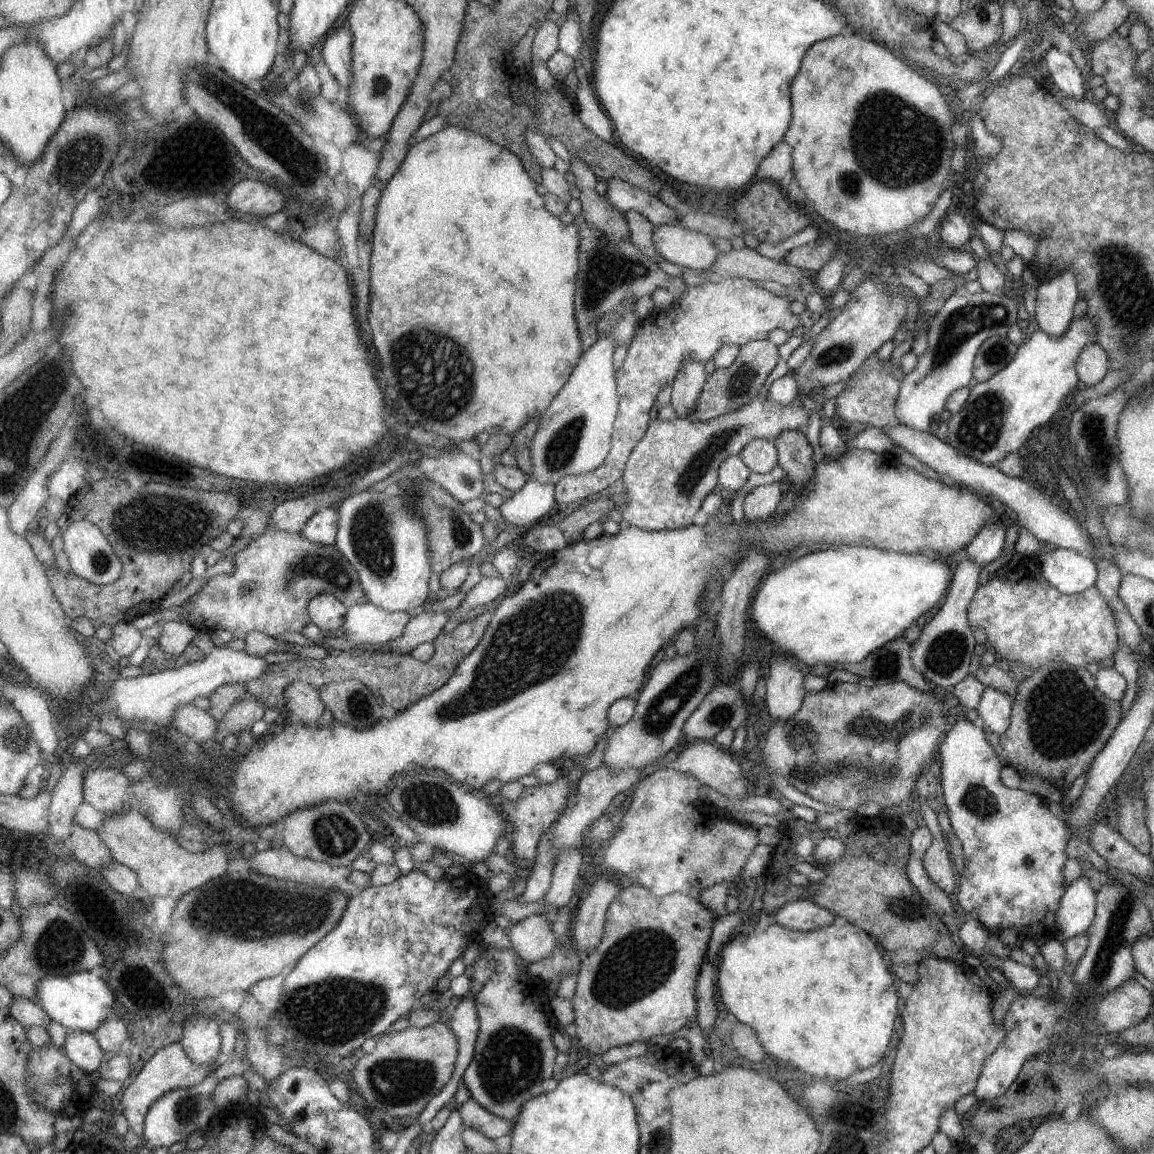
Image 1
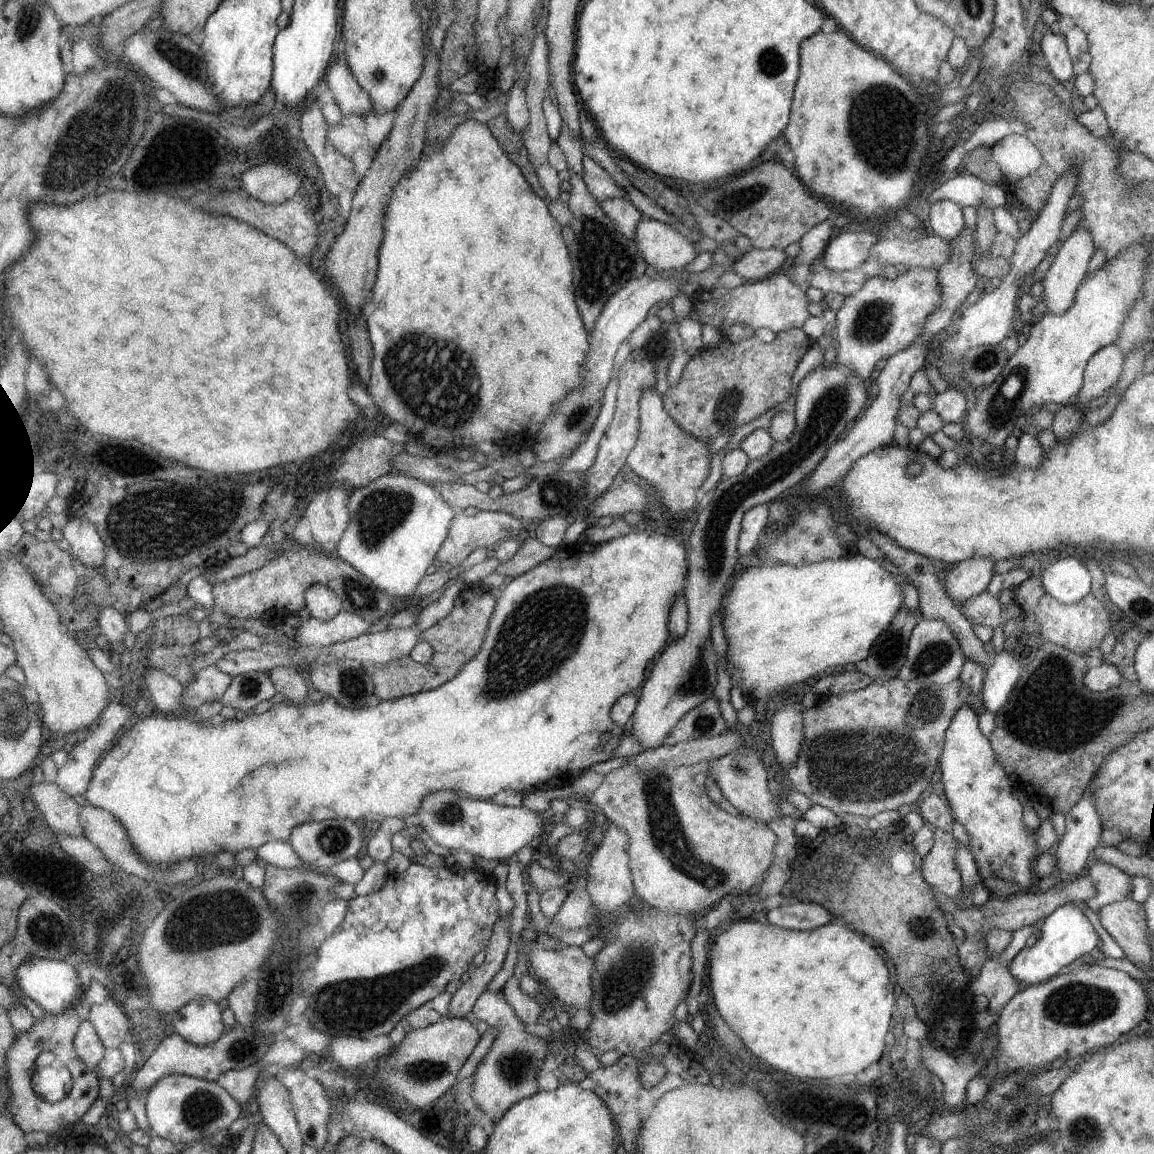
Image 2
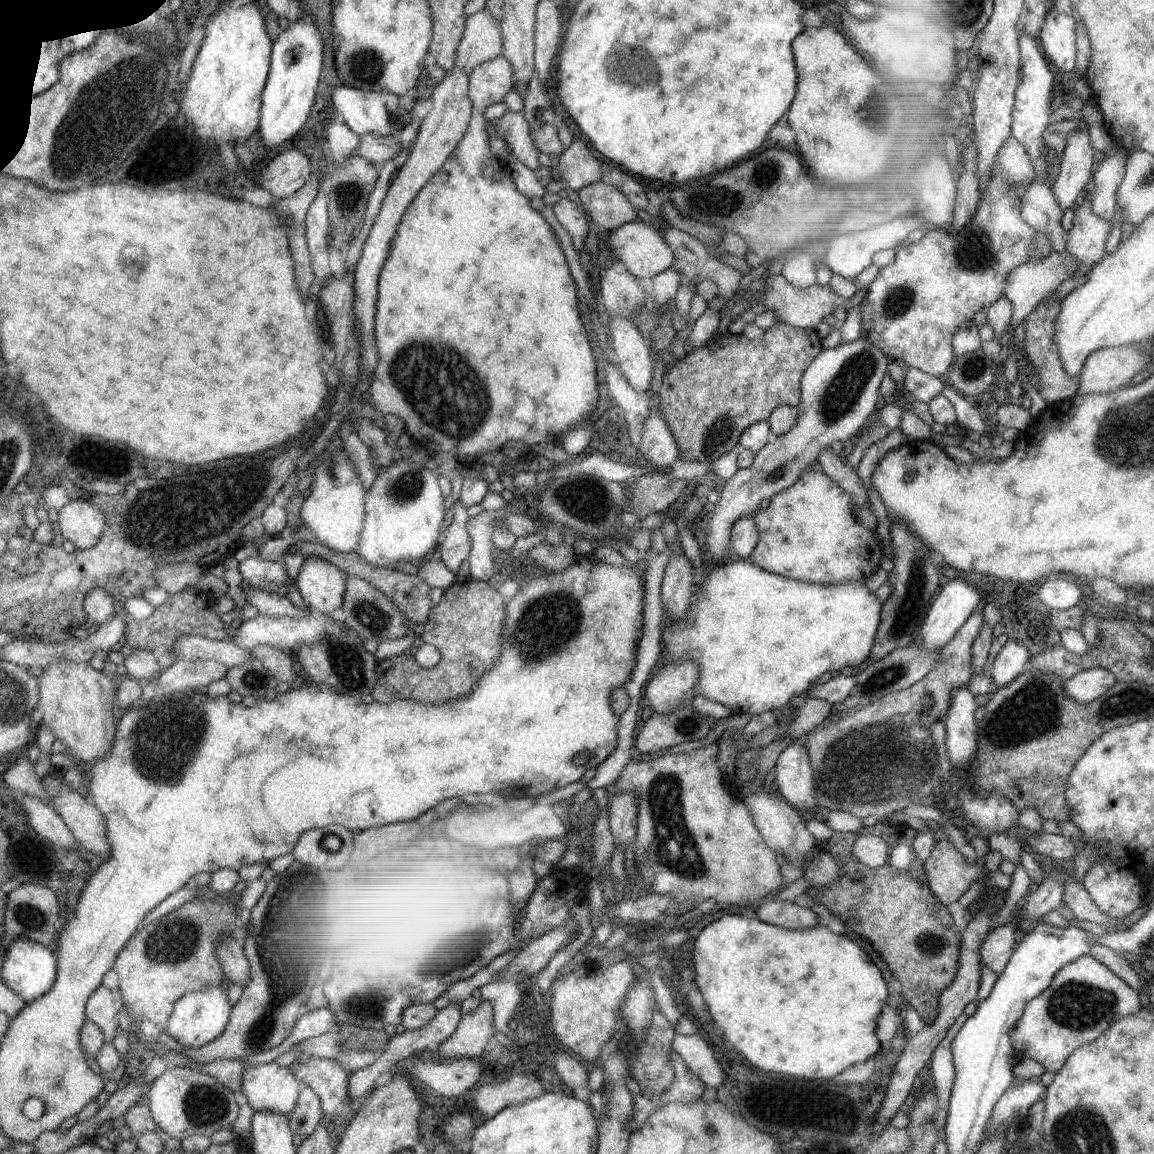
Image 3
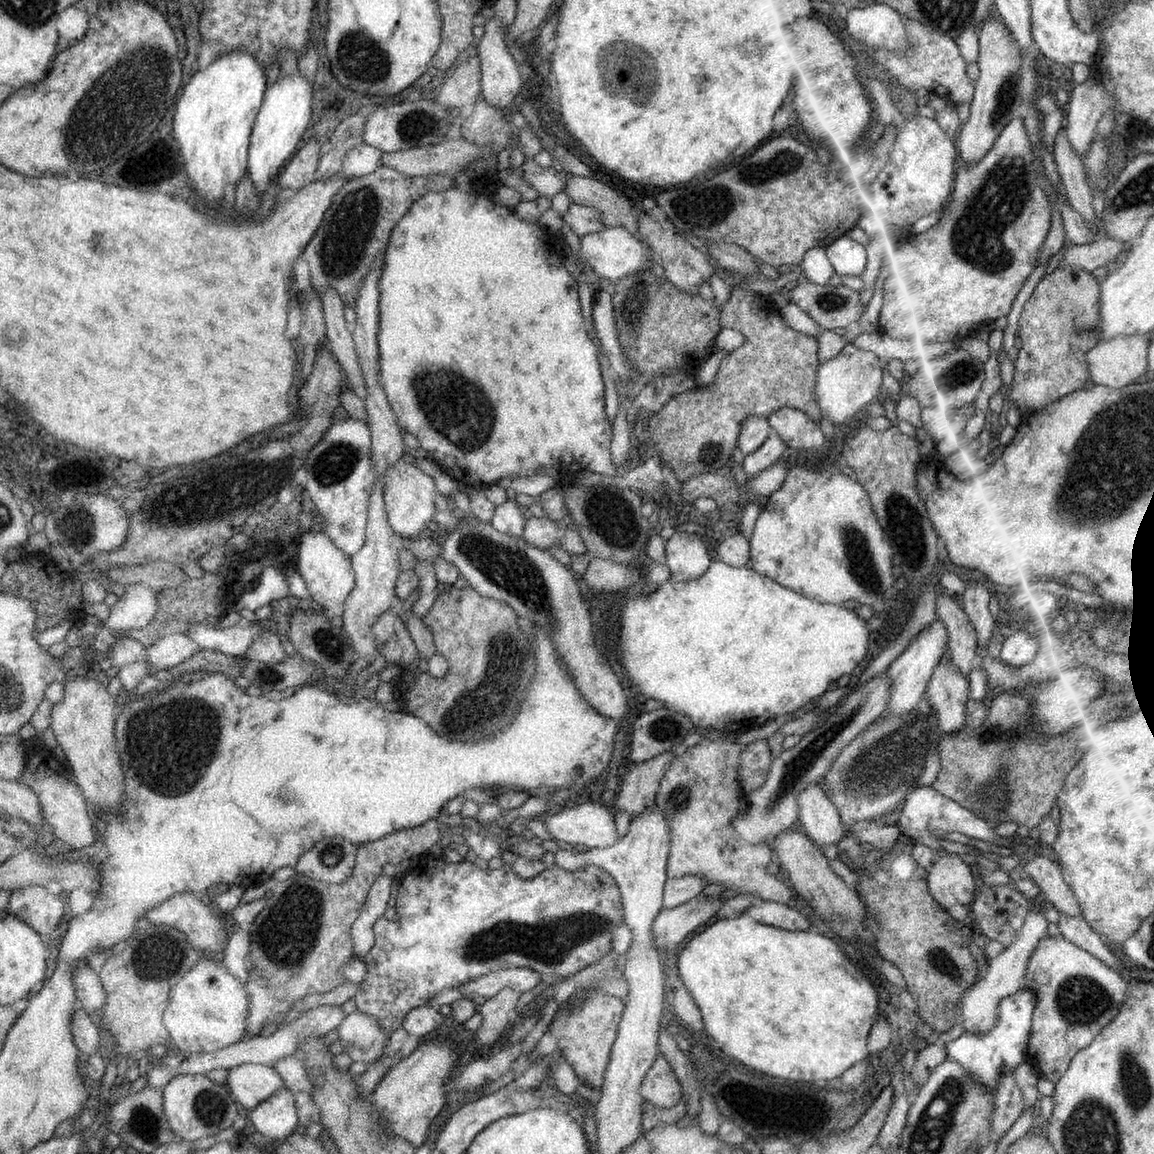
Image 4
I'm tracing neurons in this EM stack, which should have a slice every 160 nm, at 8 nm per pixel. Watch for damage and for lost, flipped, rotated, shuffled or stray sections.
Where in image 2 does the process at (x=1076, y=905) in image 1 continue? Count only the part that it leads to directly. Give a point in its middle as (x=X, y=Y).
(x=1067, y=933)

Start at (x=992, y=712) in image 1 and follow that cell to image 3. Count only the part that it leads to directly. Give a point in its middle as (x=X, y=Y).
(x=1007, y=667)

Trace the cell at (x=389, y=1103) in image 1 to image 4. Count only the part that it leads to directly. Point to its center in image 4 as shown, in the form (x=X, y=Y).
(x=494, y=1015)

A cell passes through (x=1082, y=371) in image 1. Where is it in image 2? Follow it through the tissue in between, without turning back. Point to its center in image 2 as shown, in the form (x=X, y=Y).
(x=1103, y=370)

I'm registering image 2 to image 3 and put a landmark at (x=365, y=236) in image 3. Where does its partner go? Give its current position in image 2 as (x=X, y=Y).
(x=365, y=236)

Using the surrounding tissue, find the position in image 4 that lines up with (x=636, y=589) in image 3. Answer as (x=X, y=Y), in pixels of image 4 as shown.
(x=638, y=593)

